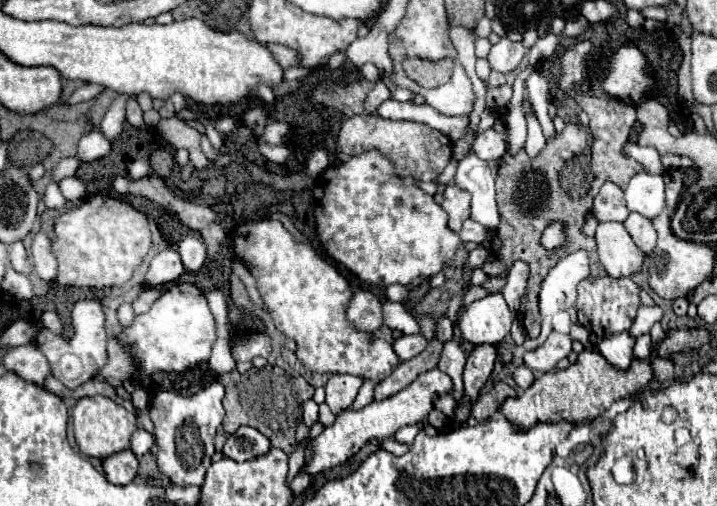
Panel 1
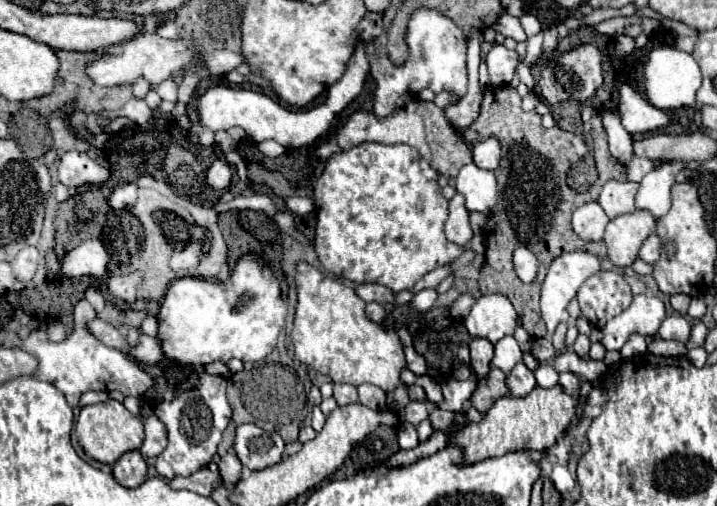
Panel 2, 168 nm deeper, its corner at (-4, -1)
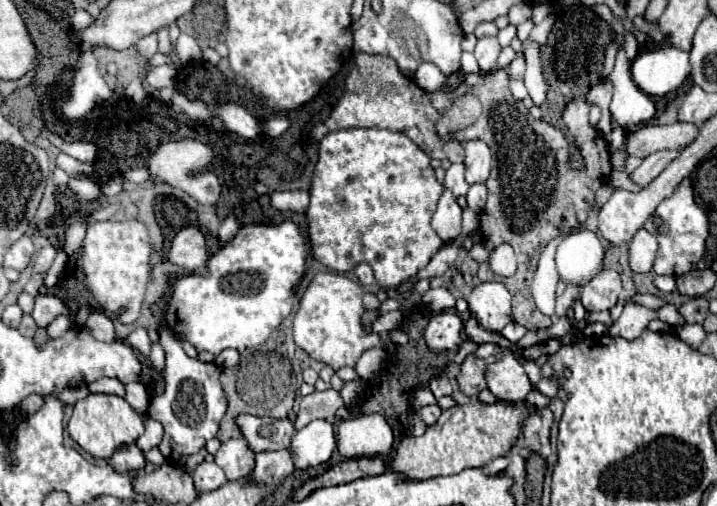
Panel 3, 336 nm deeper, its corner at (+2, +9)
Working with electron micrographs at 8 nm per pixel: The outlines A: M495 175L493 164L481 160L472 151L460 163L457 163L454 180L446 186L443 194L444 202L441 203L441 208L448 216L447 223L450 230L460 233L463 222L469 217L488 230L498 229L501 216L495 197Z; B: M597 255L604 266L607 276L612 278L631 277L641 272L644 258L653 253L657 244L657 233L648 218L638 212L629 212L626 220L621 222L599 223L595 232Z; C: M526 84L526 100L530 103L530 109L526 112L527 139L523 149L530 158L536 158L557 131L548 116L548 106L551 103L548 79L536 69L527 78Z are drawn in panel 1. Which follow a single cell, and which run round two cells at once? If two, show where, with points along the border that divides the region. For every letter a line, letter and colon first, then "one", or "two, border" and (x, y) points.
A: two, border (453, 180), (469, 194), (469, 216)
B: two, border (623, 223), (631, 240), (647, 255)
C: two, border (530, 108), (533, 109), (543, 136), (547, 140)

